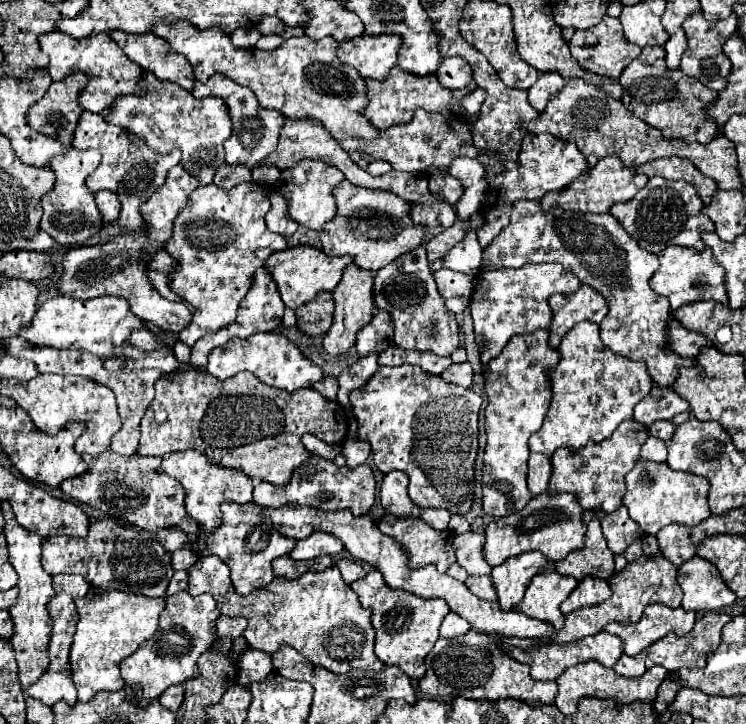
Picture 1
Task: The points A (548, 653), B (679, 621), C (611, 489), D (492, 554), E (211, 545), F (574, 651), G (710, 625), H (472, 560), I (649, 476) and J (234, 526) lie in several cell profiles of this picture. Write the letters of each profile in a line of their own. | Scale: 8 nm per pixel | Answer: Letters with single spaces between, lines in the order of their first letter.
A F
B
C
D
E J
G
H
I

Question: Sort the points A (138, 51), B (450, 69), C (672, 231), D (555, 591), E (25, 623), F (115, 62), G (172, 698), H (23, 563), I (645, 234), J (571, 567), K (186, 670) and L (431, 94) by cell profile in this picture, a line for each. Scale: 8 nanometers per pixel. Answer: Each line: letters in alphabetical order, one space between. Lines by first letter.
A
B
C I
D
E H
F
G
J
K
L

